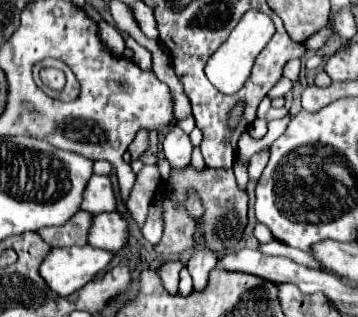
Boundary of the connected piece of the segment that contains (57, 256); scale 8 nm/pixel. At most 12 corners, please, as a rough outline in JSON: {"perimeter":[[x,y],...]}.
{"perimeter":[[91,245],[51,249],[41,273],[71,295],[115,253]]}

